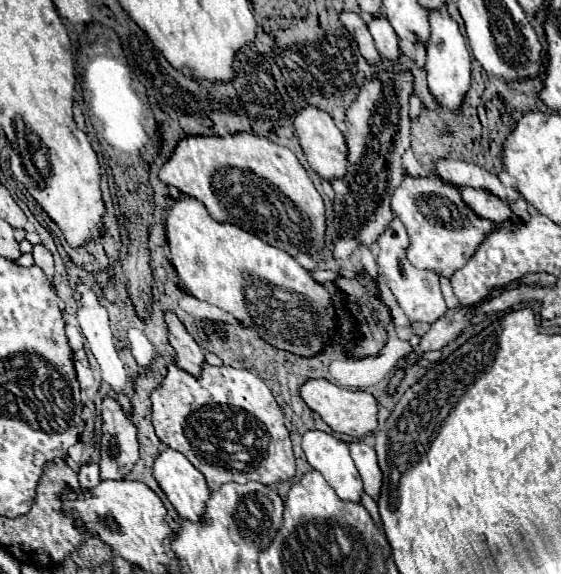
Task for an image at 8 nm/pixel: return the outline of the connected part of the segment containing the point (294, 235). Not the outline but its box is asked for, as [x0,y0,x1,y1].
[158,132,326,256]

